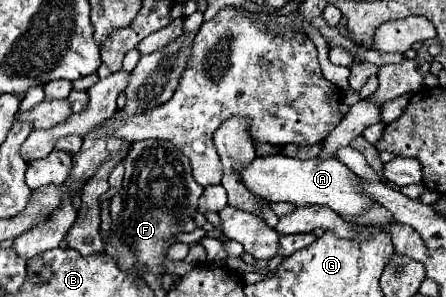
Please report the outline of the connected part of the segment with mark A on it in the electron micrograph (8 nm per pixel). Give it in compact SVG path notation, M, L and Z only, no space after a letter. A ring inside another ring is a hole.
M282 153L254 157L254 161L240 167L240 179L250 193L262 199L288 201L294 205L328 205L342 217L358 217L372 205L372 199L364 199L364 195L356 191L356 175L336 157L310 161L292 159Z

